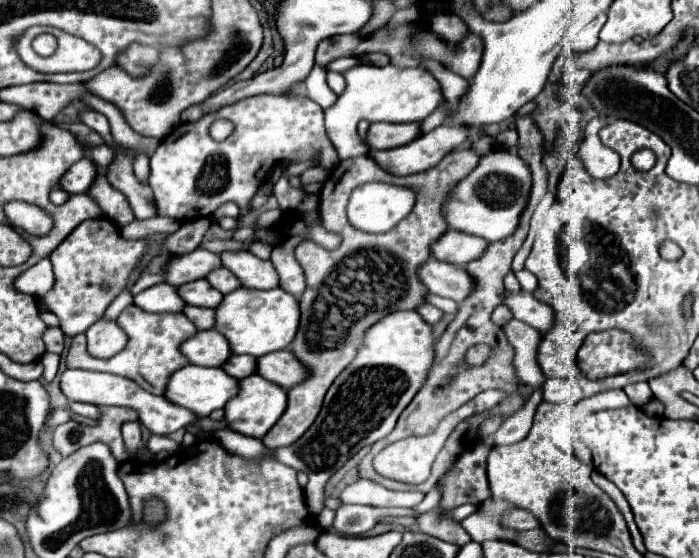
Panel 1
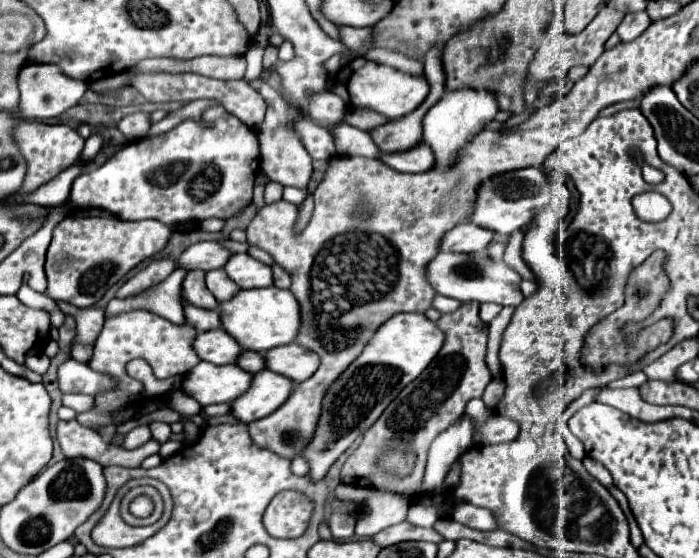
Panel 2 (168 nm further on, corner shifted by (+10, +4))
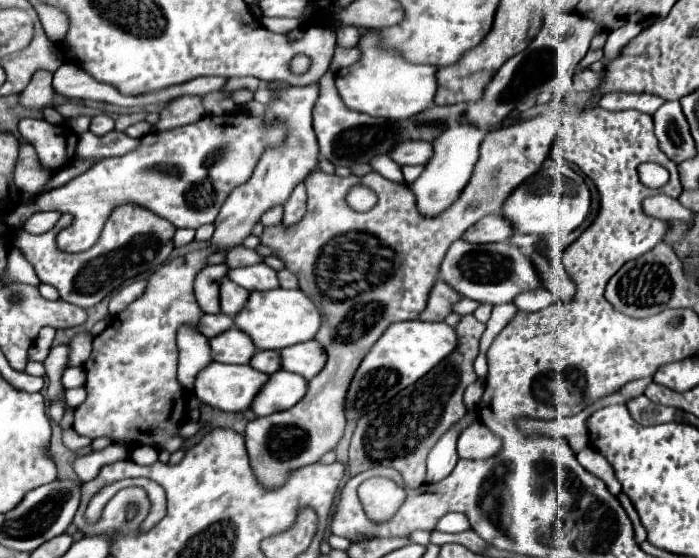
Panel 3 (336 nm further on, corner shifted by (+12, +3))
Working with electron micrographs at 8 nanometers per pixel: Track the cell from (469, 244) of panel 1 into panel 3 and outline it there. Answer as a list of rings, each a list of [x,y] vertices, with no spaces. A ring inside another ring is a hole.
[[[486,215],[476,225],[472,225],[462,239],[468,239],[470,243],[496,243],[496,241],[508,241],[514,235],[514,227],[508,219],[502,215]]]

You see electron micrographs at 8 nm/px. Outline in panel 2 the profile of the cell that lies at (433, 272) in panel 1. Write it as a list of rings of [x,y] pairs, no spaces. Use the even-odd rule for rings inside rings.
[[[438,252],[434,260],[426,266],[426,280],[430,286],[448,298],[456,298],[460,302],[494,302],[500,306],[518,306],[518,286],[520,276],[510,270],[504,262],[494,262],[480,254],[454,254],[454,252]]]

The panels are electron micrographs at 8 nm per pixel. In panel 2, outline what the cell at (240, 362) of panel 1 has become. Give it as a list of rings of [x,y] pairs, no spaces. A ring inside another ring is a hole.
[[[244,352],[244,354],[240,354],[238,356],[238,362],[236,362],[242,370],[248,370],[248,372],[258,372],[258,370],[262,370],[264,368],[264,358],[262,358],[262,354],[258,354],[258,352]]]

